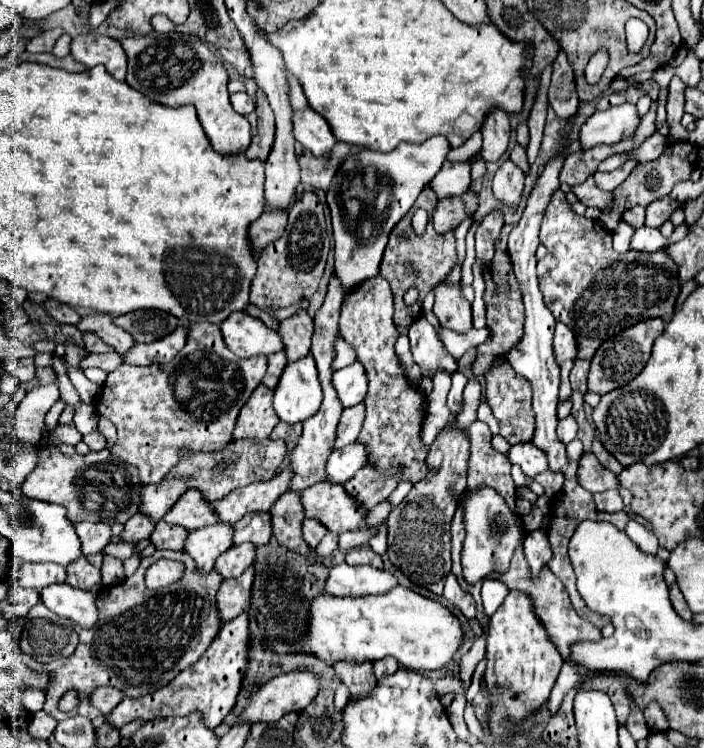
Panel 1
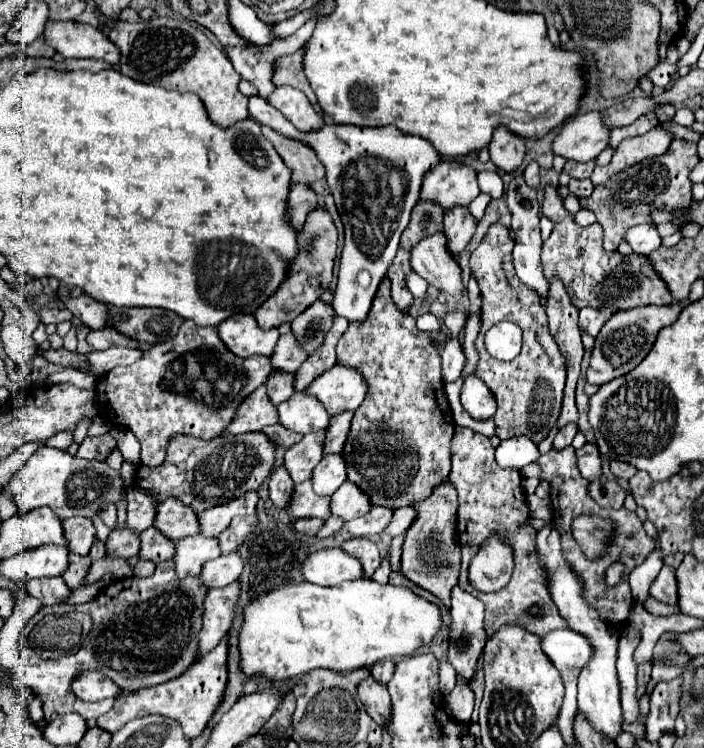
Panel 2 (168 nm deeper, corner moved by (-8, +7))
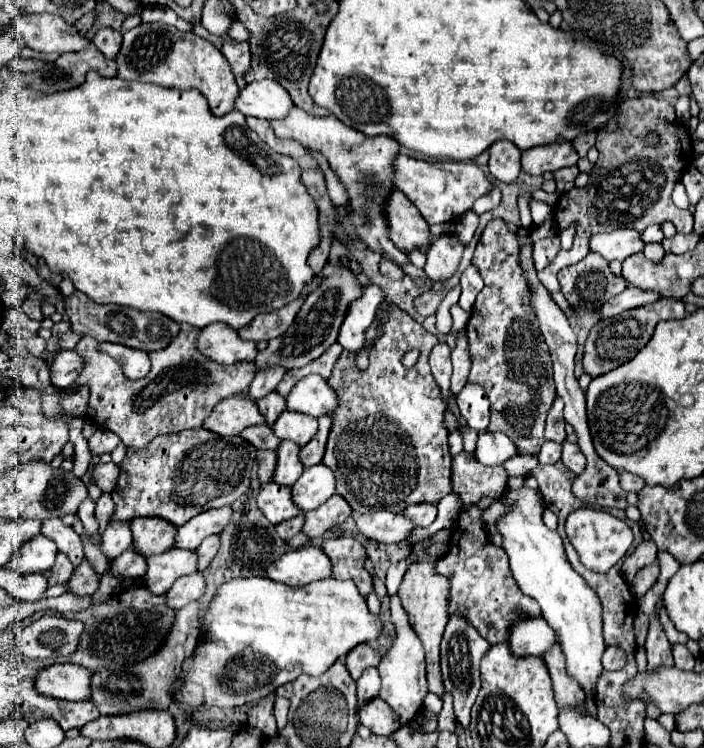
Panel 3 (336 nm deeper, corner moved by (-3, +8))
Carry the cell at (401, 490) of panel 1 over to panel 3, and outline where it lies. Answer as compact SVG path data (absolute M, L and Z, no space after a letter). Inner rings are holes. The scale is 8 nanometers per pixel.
M375 511L369 515L361 515L357 519L357 529L369 539L375 539L381 543L397 543L407 537L413 525L399 513Z

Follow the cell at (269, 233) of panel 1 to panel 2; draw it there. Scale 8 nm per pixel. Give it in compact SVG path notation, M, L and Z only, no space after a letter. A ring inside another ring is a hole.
M292 184L290 188L290 208L288 208L288 216L292 226L298 230L304 228L306 216L318 206L318 196L312 190L312 186L308 184Z

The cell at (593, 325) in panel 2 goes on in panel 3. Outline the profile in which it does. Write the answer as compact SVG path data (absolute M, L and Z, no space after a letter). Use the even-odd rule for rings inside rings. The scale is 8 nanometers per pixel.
M629 287L623 293L611 297L607 303L603 303L595 313L599 315L599 319L607 319L607 317L615 317L623 311L629 311L629 309L635 309L635 307L641 307L641 305L647 305L647 303L655 303L657 299L659 299L659 295L653 293L653 291Z

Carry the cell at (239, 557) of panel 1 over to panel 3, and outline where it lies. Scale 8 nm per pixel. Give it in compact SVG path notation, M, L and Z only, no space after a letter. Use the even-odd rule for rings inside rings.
M197 571L195 575L185 575L183 579L177 579L175 585L167 591L167 605L171 609L181 609L187 603L199 599L205 591L205 577L201 571Z

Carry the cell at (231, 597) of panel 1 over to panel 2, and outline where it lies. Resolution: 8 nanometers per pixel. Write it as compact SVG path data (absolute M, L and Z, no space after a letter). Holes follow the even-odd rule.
M238 582L228 584L224 588L208 590L204 598L204 618L202 618L202 630L198 640L198 654L196 660L200 660L204 654L208 654L216 644L226 636L230 624L232 624L232 612L238 600Z

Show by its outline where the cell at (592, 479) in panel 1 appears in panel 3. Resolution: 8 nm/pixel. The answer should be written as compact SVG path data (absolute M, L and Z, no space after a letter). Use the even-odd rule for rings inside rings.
M565 441L565 443L563 443L563 455L561 455L561 461L563 461L565 467L571 469L575 475L583 473L585 459L583 459L583 453L579 451L579 445Z

